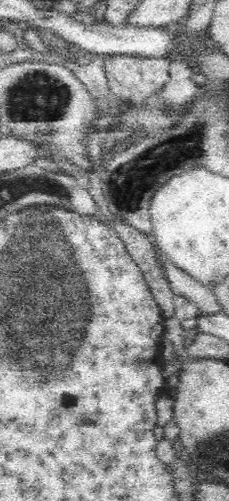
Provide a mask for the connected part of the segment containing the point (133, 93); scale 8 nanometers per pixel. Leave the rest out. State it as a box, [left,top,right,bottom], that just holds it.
[104,54,169,105]

